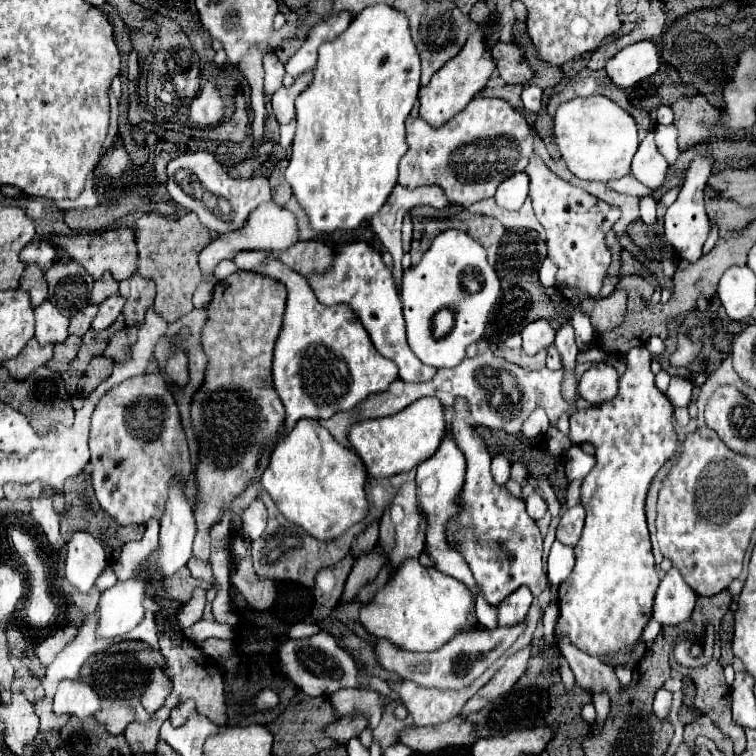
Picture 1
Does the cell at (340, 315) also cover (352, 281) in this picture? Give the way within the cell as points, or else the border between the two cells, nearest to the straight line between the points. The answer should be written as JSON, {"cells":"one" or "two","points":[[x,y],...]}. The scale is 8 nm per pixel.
{"cells":"two","points":[[310,284],[317,300],[321,304],[325,306],[345,305],[353,310],[355,316],[361,321],[361,324],[365,327],[372,340]]}

